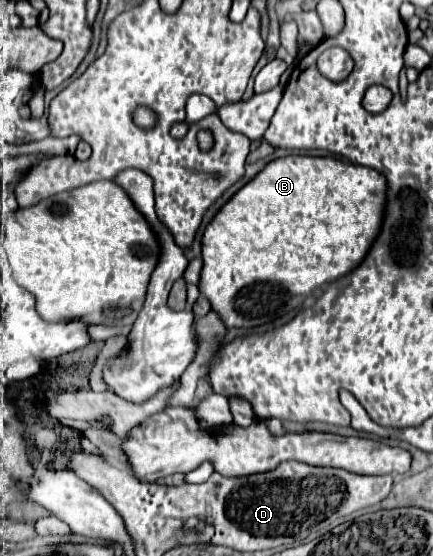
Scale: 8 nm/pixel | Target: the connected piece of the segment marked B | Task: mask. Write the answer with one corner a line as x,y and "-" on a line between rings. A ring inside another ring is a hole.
285,156
269,162
249,184
245,184
207,224
201,246
203,246
203,272
199,290
209,298
213,310
221,316
223,324
227,328
257,328
267,322
273,322
297,308
313,294
313,290
323,288
339,278
343,274
349,274
355,270
355,266
367,256
367,250
371,250
371,242
375,242
375,234
379,234
379,226
383,224
383,206
387,204
387,180
373,168
359,166
336,158
334,156

